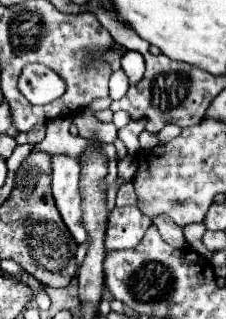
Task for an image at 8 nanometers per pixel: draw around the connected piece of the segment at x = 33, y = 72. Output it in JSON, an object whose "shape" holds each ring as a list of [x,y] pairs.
{"shape":[[[32,63],[26,65],[18,77],[18,91],[34,105],[50,103],[64,95],[64,81],[46,65]]]}

